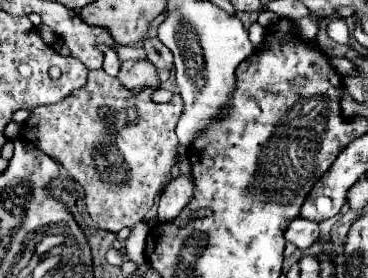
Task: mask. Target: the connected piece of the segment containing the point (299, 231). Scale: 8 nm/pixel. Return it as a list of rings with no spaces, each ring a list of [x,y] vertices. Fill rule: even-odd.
[[[297,218],[295,222],[291,222],[291,226],[285,232],[285,240],[295,244],[297,248],[305,250],[309,246],[313,246],[319,240],[319,222],[313,220],[305,220],[305,218]]]

